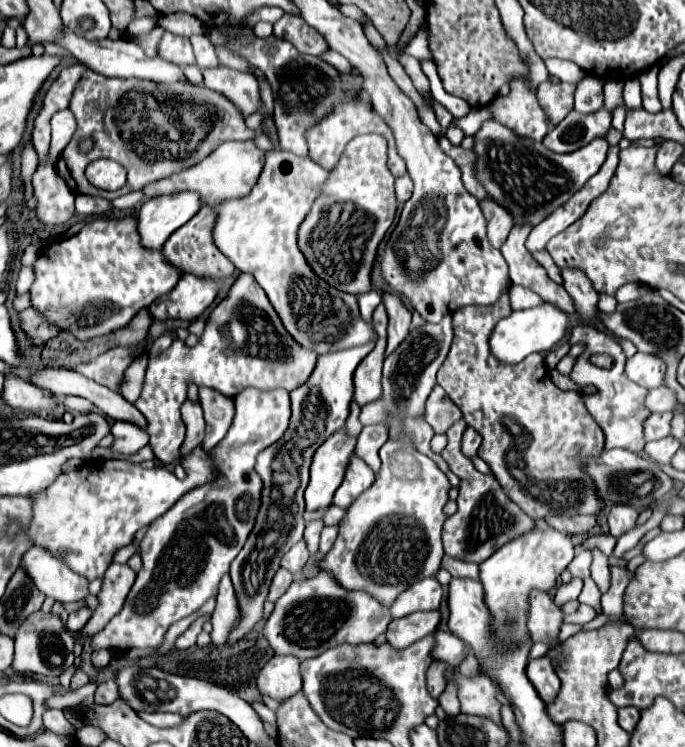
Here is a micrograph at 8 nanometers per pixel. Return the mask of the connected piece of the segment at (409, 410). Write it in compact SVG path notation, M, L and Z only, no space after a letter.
M444 316L440 324L424 324L416 330L412 330L410 336L400 344L400 348L396 348L388 356L388 360L384 360L384 372L382 372L384 396L382 396L382 400L362 406L362 412L360 412L362 426L384 422L386 414L392 414L392 418L388 422L390 424L390 438L402 438L404 434L410 434L416 450L426 454L428 458L432 458L444 474L448 472L448 464L444 462L442 456L438 456L430 450L430 440L432 440L434 432L424 420L420 420L420 414L424 410L428 394L432 392L432 388L436 384L436 372L442 366L442 362L450 350L450 344L452 344L450 316Z

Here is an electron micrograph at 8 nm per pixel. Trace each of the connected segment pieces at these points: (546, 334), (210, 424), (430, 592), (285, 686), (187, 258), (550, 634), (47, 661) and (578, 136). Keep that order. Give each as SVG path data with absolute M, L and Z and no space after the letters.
M542 302L536 308L512 312L508 318L500 320L490 336L490 346L492 346L492 354L498 360L516 364L532 352L550 352L564 340L568 332L570 332L570 316L564 310L556 308L556 304Z
M200 388L200 406L206 420L206 438L202 448L216 446L228 432L234 418L234 400L212 388Z
M434 576L424 578L424 580L418 580L418 584L412 584L406 592L402 592L390 610L394 618L402 618L418 610L438 610L442 596L444 596L444 590L440 582Z
M274 656L258 674L260 694L268 694L274 700L286 700L302 690L300 660L296 656Z
M204 206L200 208L200 212L188 220L188 224L184 224L184 228L178 228L164 244L162 252L164 256L176 264L182 272L192 272L196 276L210 276L210 278L228 278L230 274L236 272L236 266L216 248L214 240L212 240L212 228L216 224L216 206Z
M532 590L528 600L528 632L532 640L554 646L554 636L562 624L562 610L554 606L552 598L546 592Z
M34 612L34 616L28 616L24 624L20 624L16 632L16 660L12 668L18 674L42 674L48 678L58 678L64 668L68 668L74 662L74 638L72 632L62 622L60 614L54 612Z
M598 110L594 114L570 112L558 126L544 136L544 146L552 152L574 152L596 138L606 138L612 114Z

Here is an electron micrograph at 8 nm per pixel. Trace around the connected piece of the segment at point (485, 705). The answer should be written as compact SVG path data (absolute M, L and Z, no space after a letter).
M450 668L446 672L446 678L456 678L460 686L460 702L462 702L462 712L464 714L474 714L474 716L486 716L492 718L494 722L500 724L500 702L496 700L498 686L488 678L488 676L474 676L466 678L458 670Z

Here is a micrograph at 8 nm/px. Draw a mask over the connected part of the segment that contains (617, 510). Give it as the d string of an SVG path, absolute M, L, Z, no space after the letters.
M614 506L608 514L608 526L610 526L610 534L614 538L620 538L622 534L638 526L638 512L632 506Z

